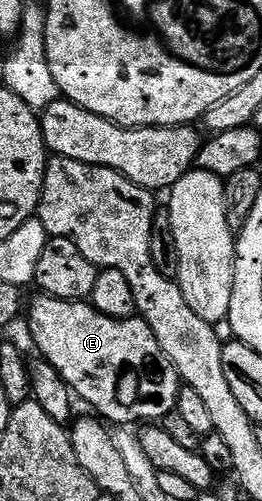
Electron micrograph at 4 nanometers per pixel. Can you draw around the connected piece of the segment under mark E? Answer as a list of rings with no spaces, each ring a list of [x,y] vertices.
[[[40,292],[34,295],[30,302],[28,299],[27,314],[29,310],[29,334],[37,345],[36,353],[55,368],[70,391],[93,409],[90,411],[96,412],[109,424],[137,421],[145,424],[150,420],[161,420],[168,410],[170,413],[176,407],[177,370],[163,348],[159,348],[159,340],[155,340],[155,332],[144,318],[112,318],[96,310],[88,300],[56,298],[53,294]]]

